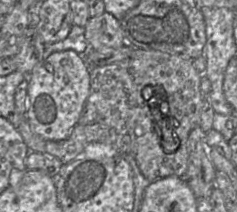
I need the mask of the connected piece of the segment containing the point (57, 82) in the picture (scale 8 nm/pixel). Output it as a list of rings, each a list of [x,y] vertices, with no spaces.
[[[73,50],[53,52],[35,66],[27,80],[29,86],[26,118],[33,130],[47,140],[67,139],[79,123],[90,95],[90,68],[84,56]]]

